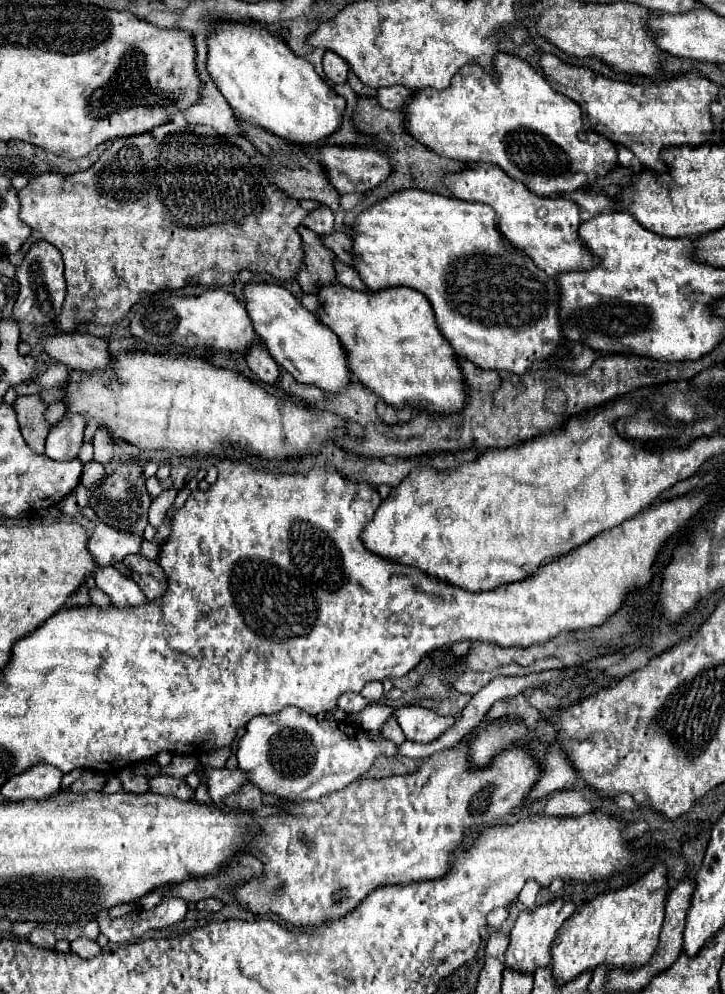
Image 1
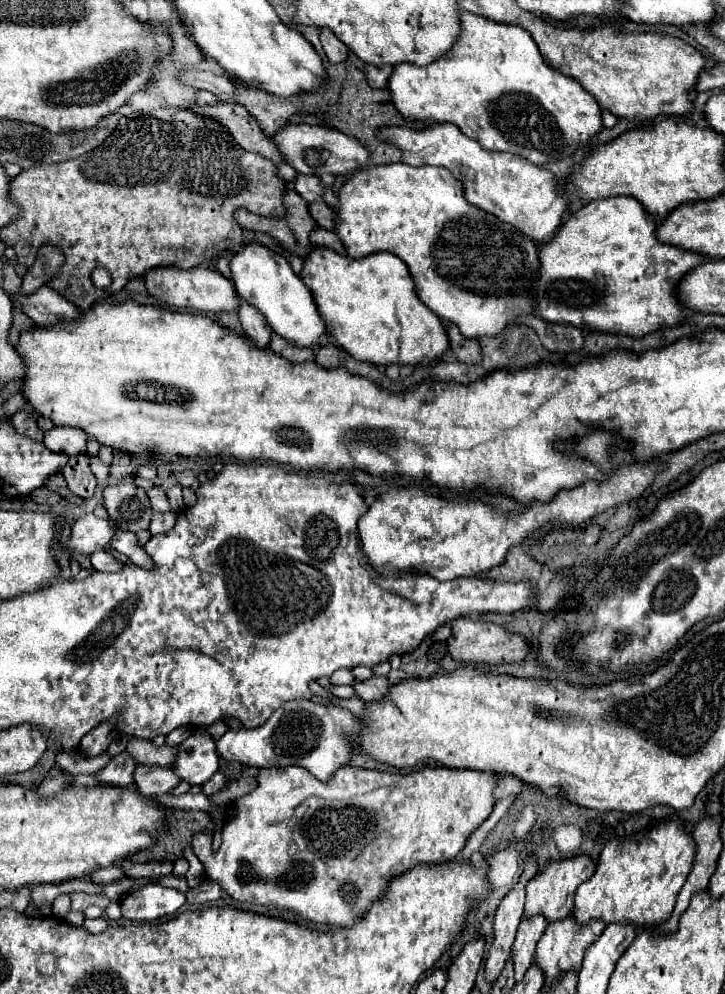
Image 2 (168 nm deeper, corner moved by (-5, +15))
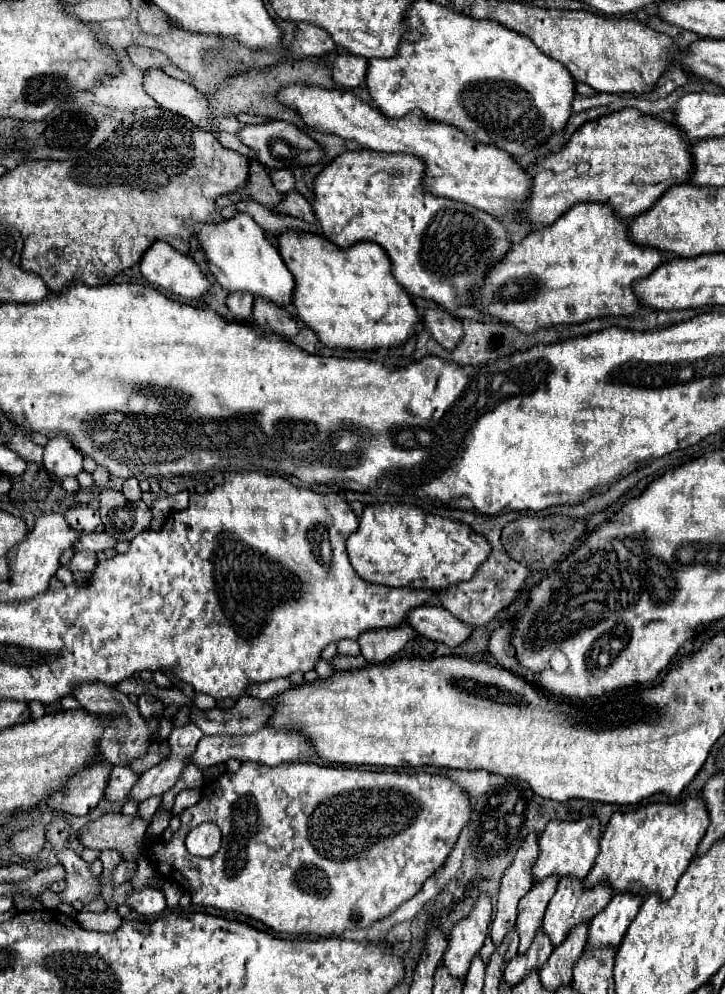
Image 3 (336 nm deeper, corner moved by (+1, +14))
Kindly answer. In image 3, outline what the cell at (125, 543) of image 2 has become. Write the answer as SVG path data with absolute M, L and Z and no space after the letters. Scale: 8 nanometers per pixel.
M82 533L80 541L76 543L76 551L104 551L104 549L112 549L116 545L116 539L110 537L108 533Z

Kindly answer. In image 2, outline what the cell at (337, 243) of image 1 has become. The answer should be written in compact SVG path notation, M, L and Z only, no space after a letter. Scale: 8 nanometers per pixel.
M314 202L314 204L310 204L310 214L314 216L314 220L316 220L316 224L320 226L320 228L324 228L324 230L336 230L336 214L334 214L334 210L330 208L330 206L326 206L324 202Z

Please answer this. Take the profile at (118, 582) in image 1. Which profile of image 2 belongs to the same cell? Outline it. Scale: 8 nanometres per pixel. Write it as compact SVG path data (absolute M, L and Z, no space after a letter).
M104 550L94 552L90 556L90 562L92 562L94 570L98 570L98 572L120 572L124 568L122 562L118 562L110 552L104 552Z

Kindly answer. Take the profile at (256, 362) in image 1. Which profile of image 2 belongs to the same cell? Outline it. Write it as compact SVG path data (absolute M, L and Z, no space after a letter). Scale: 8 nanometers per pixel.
M246 302L240 304L238 316L240 316L240 322L242 322L244 334L256 344L256 348L260 348L260 350L268 348L270 338L272 338L272 328L266 324L266 318Z

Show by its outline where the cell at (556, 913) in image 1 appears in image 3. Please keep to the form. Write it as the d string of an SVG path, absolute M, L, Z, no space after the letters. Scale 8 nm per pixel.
M582 817L578 821L550 821L540 837L540 857L534 865L534 881L542 881L548 875L576 875L584 879L594 865L596 855L600 853L600 821L596 817Z

